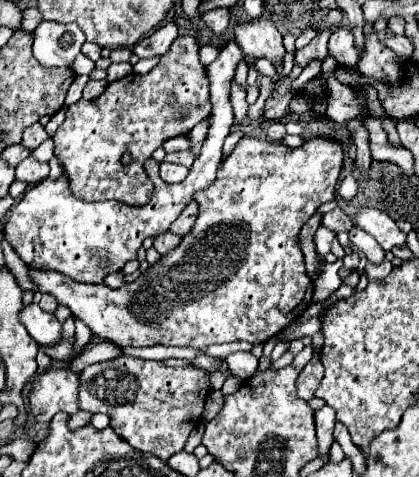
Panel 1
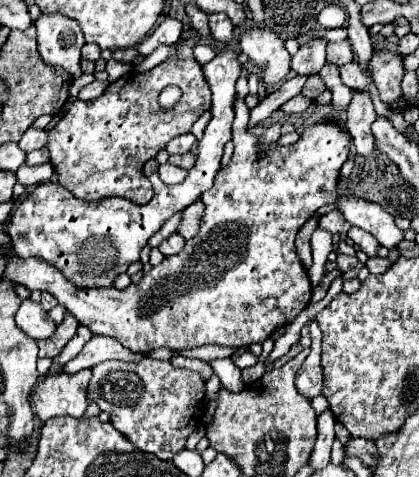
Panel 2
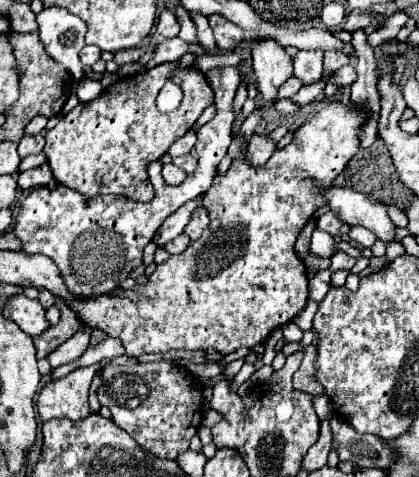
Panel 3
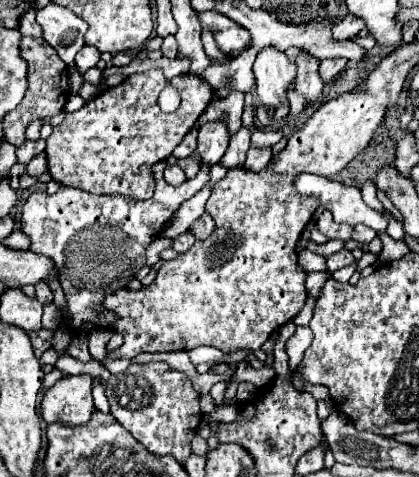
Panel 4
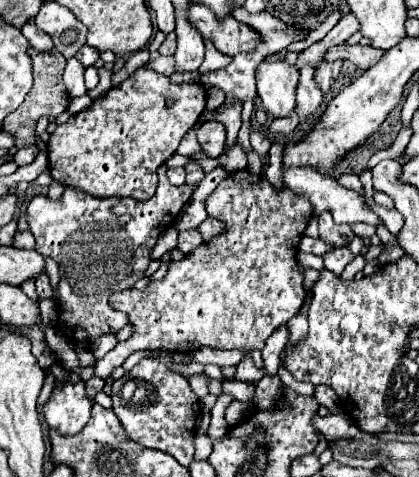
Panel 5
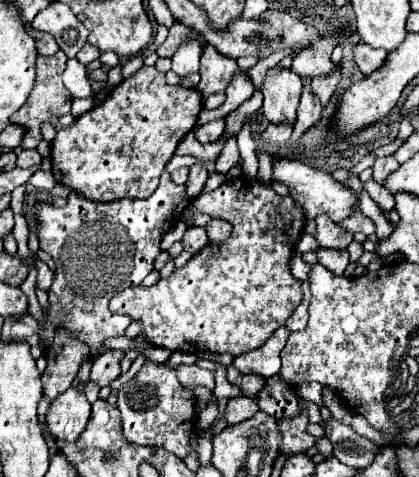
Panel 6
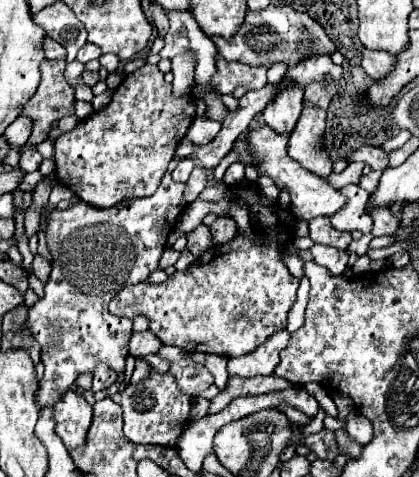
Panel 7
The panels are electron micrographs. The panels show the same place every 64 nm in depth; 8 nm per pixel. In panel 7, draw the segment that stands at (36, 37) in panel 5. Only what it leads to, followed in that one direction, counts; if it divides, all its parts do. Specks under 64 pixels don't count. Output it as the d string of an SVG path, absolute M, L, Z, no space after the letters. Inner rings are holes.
M44 38L44 54L48 60L64 60L66 58L64 46L60 46L58 42L54 42L50 38Z

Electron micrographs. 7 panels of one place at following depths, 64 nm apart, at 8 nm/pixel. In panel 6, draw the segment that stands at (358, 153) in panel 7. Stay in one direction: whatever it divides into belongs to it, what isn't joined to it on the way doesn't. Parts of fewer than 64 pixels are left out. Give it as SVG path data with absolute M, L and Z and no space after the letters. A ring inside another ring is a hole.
M380 156L380 158L376 158L376 160L374 160L374 166L372 166L372 170L374 170L374 180L382 184L384 178L386 178L390 172L394 172L398 166L400 166L400 164L398 164L392 156Z

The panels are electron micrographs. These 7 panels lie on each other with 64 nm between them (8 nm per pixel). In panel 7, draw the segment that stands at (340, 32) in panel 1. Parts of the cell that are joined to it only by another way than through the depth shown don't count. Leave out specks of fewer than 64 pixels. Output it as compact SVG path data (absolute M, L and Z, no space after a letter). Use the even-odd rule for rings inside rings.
M310 84L304 88L304 106L316 106L322 110L328 110L328 104L332 96L336 94L336 86L320 86L320 84Z

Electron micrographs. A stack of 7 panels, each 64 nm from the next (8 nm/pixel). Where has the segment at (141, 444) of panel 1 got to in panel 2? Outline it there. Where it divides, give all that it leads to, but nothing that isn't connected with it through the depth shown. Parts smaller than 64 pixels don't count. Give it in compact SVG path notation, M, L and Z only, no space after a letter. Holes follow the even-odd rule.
M144 358L138 364L108 360L92 368L88 398L110 414L114 428L128 436L136 448L152 452L160 460L172 460L172 456L186 448L186 438L202 418L204 384L198 372L174 368L164 360Z

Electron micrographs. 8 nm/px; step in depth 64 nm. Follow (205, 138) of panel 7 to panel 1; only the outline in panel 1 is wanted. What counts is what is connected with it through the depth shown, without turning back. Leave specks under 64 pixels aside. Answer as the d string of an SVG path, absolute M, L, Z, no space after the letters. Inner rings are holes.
M228 42L218 58L206 66L210 80L210 128L202 144L200 156L194 160L186 180L178 184L162 182L159 163L154 158L146 160L146 174L152 178L156 192L152 194L146 206L126 206L116 200L106 200L98 204L88 204L70 194L68 182L64 176L58 180L42 180L30 188L24 198L10 210L10 216L4 224L4 236L16 250L16 254L28 264L44 270L56 270L84 284L104 284L104 278L112 272L120 272L128 260L136 260L136 252L142 246L144 238L158 236L168 232L168 226L180 216L180 212L194 200L194 194L208 188L216 170L222 162L222 144L232 130L234 112L230 104L230 88L238 62L244 58L236 42Z

